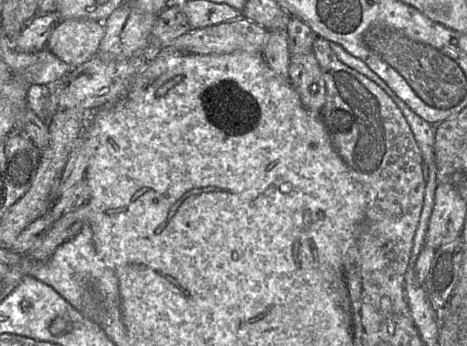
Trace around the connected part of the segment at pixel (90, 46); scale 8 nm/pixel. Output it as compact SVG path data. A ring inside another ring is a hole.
M67 19L49 35L47 48L64 62L76 67L89 61L99 49L105 24L90 19Z

